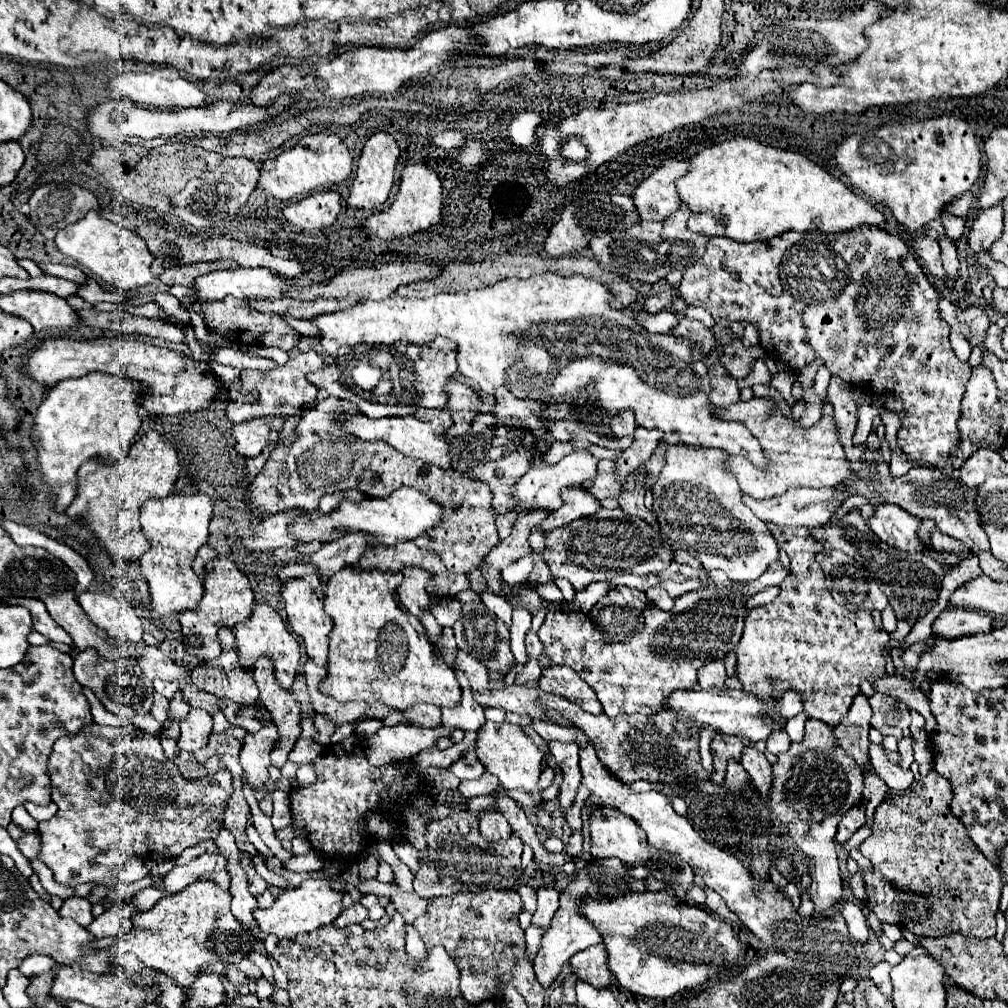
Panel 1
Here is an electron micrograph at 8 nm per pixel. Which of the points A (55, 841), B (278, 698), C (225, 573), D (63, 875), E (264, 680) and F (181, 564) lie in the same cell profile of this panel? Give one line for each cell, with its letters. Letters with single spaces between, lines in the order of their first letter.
A D
B E
C
F

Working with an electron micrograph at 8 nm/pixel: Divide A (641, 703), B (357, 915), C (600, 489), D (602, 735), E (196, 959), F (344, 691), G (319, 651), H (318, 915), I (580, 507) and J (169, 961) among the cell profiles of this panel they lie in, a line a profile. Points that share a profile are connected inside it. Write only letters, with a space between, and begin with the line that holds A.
A
B
C
D
E J
F
G
H
I

